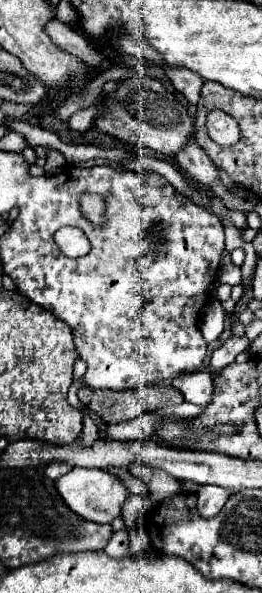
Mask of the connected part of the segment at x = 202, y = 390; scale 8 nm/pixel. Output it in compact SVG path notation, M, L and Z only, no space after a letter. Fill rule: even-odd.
M189 372L177 376L173 386L183 394L183 398L197 406L207 406L211 402L213 392L213 376L209 372Z

